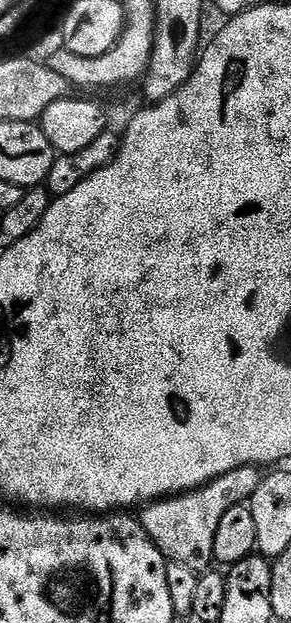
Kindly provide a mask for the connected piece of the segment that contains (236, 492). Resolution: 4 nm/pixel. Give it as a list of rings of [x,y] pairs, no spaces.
[[[255,465],[238,467],[202,487],[191,489],[189,493],[177,493],[143,506],[138,520],[168,561],[182,563],[197,571],[207,570],[213,564],[214,531],[218,531],[218,519],[222,519],[230,507],[245,504],[252,497],[260,486],[261,476],[261,470]]]

